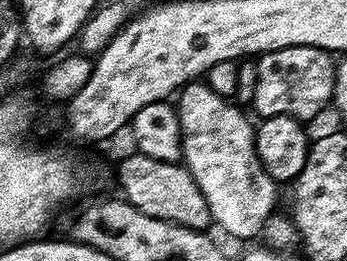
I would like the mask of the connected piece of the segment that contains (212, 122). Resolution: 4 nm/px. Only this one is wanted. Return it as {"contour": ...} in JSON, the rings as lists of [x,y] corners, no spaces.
{"contour":[[[196,80],[191,84],[183,87],[182,93],[179,95],[178,113],[180,116],[180,148],[182,151],[183,165],[188,167],[188,170],[194,176],[194,180],[198,184],[198,188],[202,188],[202,196],[206,196],[206,204],[210,204],[210,212],[212,213],[213,223],[218,227],[221,226],[228,234],[233,234],[236,238],[253,238],[259,235],[260,230],[264,226],[264,221],[273,214],[277,209],[276,206],[276,190],[278,190],[278,183],[264,171],[264,166],[260,162],[259,156],[256,154],[256,132],[253,123],[248,123],[248,118],[243,114],[241,107],[235,101],[223,98],[220,94],[215,94],[208,86],[203,86],[203,81]]]}

